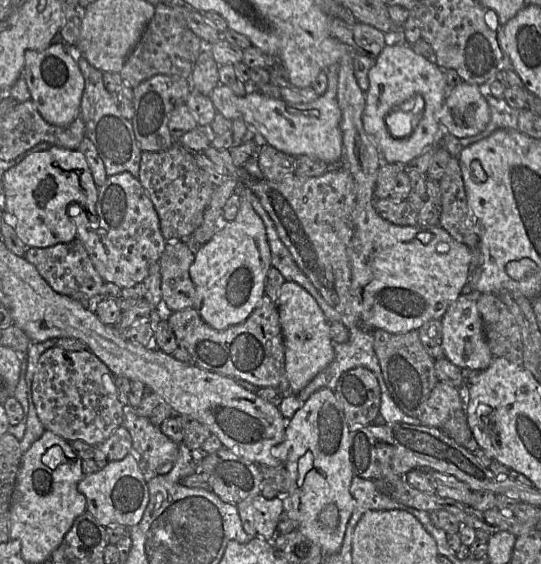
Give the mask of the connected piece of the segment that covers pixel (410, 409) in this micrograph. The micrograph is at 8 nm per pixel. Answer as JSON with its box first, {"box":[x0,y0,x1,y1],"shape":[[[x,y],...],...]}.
{"box":[372,328,439,418],"shape":[[[376,328],[372,334],[374,350],[393,401],[407,415],[420,418],[431,391],[439,382],[434,370],[435,359],[422,345],[418,330],[391,333],[384,329]]]}

